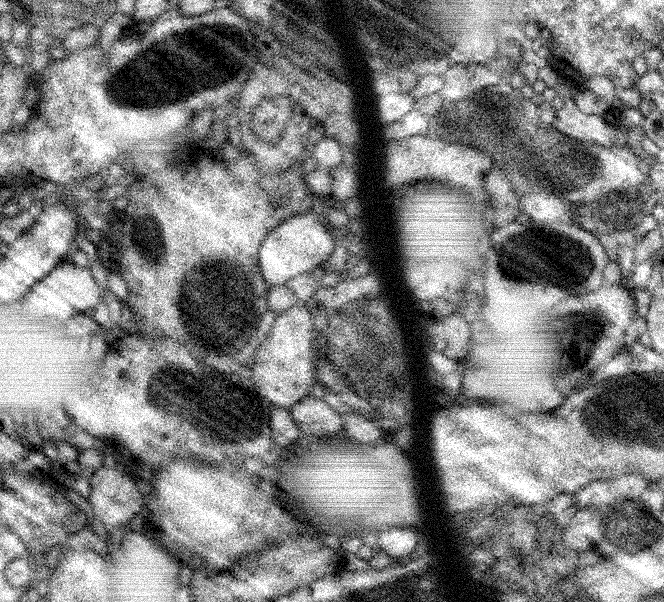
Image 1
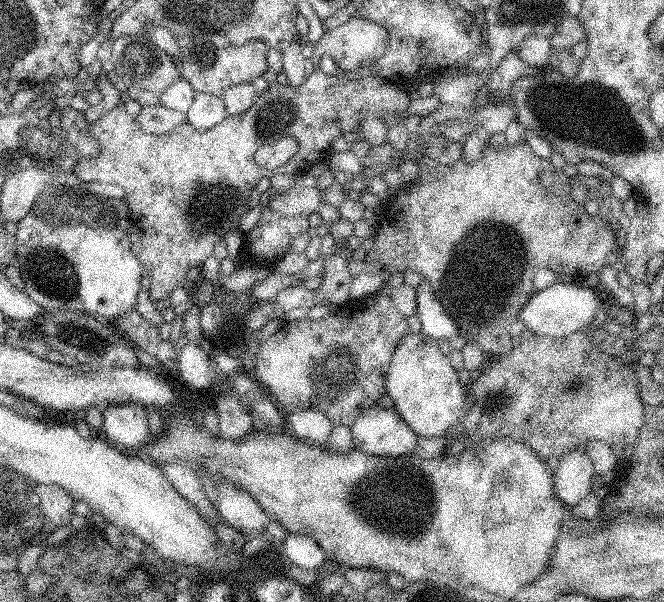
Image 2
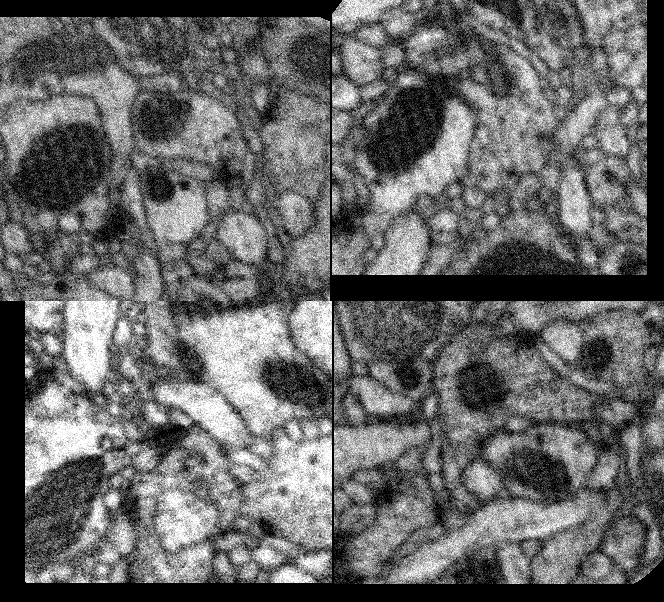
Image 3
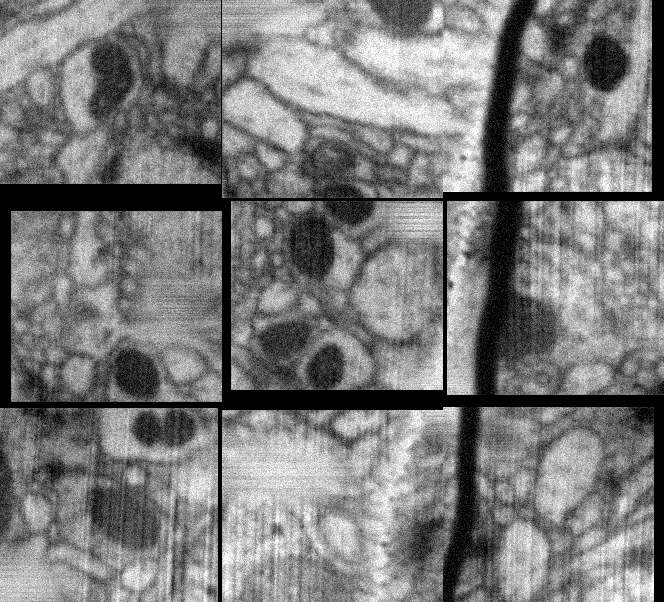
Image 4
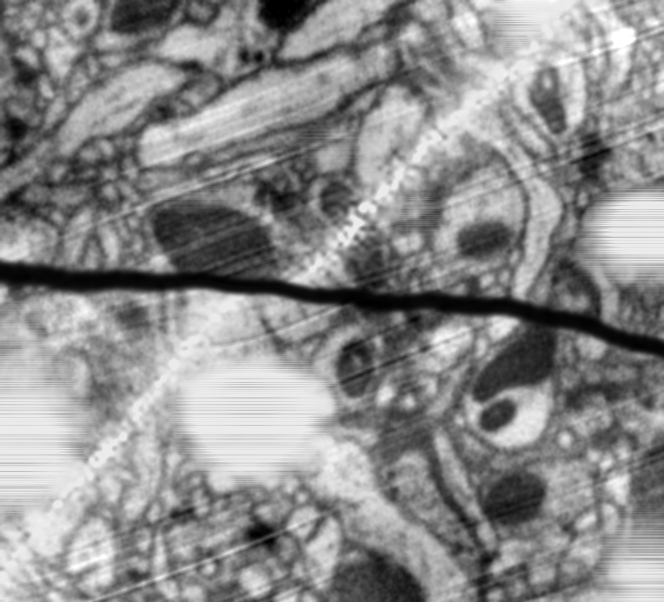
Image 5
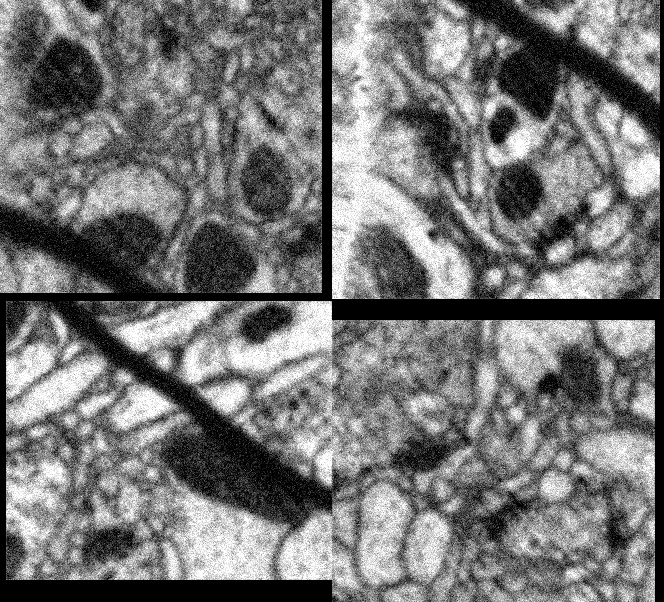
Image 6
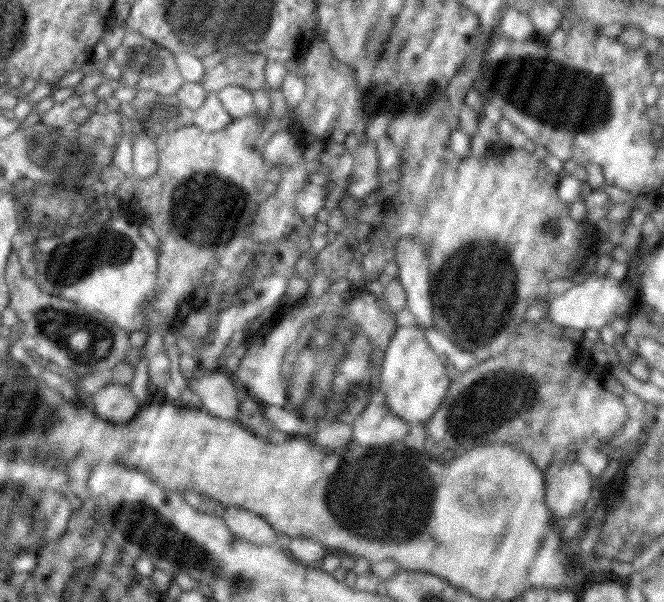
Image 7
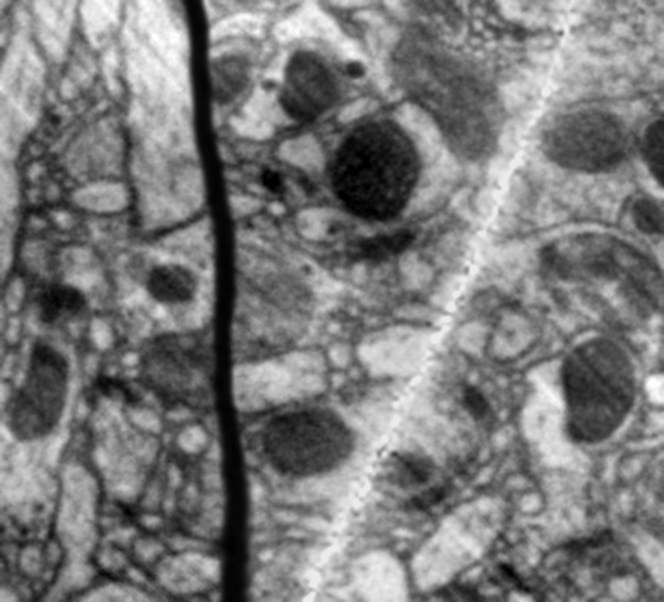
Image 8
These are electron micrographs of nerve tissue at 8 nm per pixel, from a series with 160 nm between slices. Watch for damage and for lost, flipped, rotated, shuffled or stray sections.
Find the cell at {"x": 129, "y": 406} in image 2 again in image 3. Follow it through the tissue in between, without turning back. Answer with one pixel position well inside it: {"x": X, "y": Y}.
{"x": 242, "y": 235}

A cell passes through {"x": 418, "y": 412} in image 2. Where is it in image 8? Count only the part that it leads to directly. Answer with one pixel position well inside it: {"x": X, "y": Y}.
{"x": 258, "y": 387}

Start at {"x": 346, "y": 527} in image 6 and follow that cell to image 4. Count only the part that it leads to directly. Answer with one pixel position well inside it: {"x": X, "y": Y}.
{"x": 589, "y": 514}

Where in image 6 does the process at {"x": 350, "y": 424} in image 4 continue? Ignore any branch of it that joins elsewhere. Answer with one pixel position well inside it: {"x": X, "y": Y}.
{"x": 646, "y": 401}

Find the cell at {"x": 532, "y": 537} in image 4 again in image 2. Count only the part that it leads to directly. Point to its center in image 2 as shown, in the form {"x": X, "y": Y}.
{"x": 574, "y": 473}

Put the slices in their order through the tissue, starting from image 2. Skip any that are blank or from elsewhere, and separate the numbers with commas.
2, 7, 1, 8, 3, 6, 5, 4

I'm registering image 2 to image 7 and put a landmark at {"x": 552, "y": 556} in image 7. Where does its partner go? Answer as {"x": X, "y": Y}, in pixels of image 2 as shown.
{"x": 552, "y": 556}

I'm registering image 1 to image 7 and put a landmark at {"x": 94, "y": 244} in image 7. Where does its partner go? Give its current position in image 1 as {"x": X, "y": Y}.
{"x": 552, "y": 247}

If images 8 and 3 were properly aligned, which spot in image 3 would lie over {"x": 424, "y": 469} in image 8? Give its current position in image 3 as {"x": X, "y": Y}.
{"x": 158, "y": 335}

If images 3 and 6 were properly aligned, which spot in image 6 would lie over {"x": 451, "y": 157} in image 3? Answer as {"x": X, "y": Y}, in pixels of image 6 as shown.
{"x": 228, "y": 387}

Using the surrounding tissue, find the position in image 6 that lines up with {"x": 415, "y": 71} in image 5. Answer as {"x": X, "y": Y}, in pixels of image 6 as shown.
{"x": 49, "y": 90}

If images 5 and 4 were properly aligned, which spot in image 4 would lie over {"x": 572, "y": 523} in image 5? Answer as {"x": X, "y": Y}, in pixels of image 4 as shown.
{"x": 84, "y": 549}

